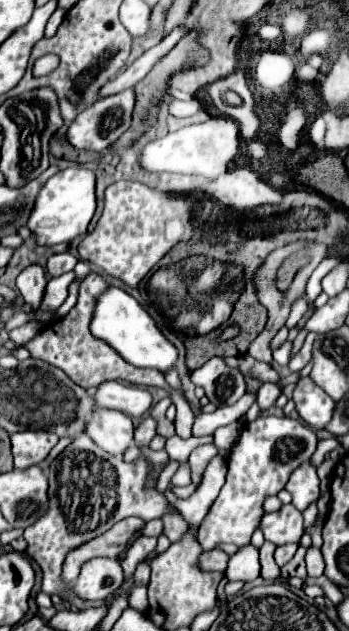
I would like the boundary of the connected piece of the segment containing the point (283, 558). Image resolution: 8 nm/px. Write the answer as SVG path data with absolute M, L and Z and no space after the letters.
M283 544L283 546L279 546L279 548L275 550L275 562L277 562L279 566L287 564L287 562L293 558L295 550L297 550L297 544Z

